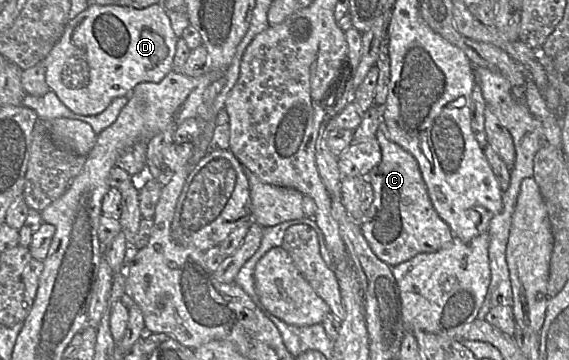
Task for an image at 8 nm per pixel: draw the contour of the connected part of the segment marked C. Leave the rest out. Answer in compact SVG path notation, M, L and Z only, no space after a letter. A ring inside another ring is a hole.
M378 131L375 135L381 148L380 163L365 176L373 190L373 201L369 209L362 214L360 227L372 252L389 266L397 266L416 255L432 253L448 246L455 238L449 226L439 217L428 196L419 166L415 158L396 143Z

